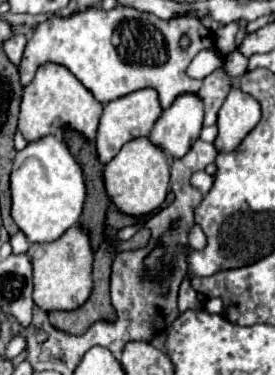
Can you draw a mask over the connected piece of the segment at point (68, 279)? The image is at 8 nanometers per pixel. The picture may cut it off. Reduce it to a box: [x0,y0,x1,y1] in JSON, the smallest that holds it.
[26,224,94,310]

